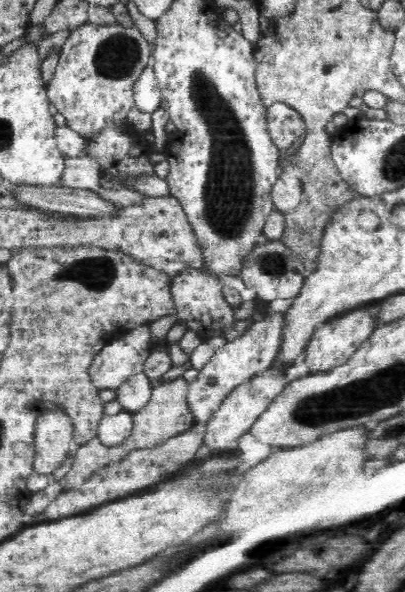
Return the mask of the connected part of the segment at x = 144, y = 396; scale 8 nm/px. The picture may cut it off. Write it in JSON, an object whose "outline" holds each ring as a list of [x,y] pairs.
{"outline":[[[137,373],[129,378],[129,381],[115,388],[115,400],[120,402],[123,410],[135,412],[149,402],[153,388],[154,386],[145,373]]]}

